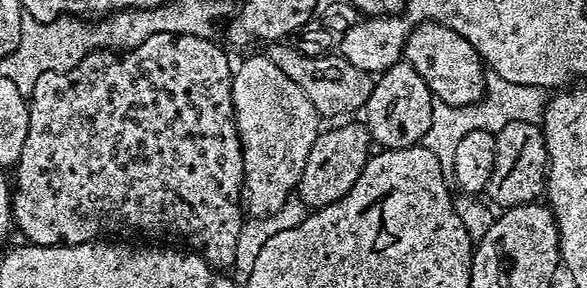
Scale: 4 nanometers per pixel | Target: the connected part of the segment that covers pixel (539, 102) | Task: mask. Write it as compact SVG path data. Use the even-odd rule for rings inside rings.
M491 72L484 75L484 97L473 106L451 106L445 102L436 102L432 107L430 128L426 132L422 145L430 148L434 156L446 168L454 164L454 151L462 136L469 132L490 130L499 132L506 124L514 124L514 120L526 120L526 124L540 124L544 121L544 108L547 106L549 95L545 87L527 86L526 84L510 84L510 80L502 80L502 76Z

